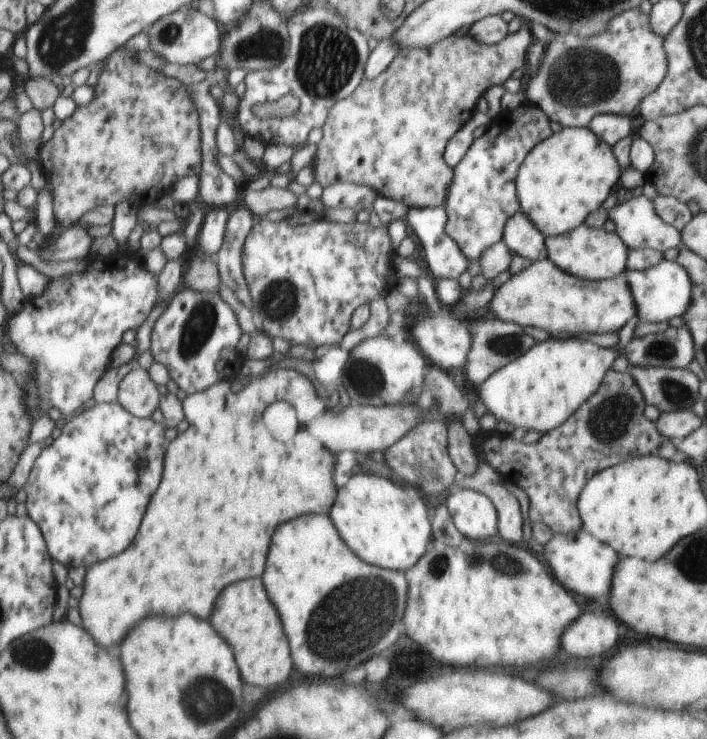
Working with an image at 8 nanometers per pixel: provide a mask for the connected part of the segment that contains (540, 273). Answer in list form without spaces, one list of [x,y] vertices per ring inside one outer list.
[[[550,259],[532,261],[521,272],[511,275],[482,309],[503,322],[520,327],[541,328],[550,334],[603,334],[617,332],[637,313],[630,283],[622,272],[602,281],[583,280],[559,270]]]

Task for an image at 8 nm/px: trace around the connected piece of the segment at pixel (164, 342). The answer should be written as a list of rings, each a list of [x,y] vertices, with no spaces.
[[[181,286],[154,322],[149,350],[153,361],[162,364],[177,388],[188,395],[201,392],[219,380],[231,380],[238,374],[241,356],[235,354],[235,346],[239,336],[241,330],[235,312],[217,292],[192,291]]]

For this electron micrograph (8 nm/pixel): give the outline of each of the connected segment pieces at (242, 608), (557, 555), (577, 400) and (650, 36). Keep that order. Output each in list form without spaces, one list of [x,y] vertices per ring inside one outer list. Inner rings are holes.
[[[251,578],[243,582],[235,582],[235,586],[227,586],[223,594],[219,594],[219,602],[215,602],[215,614],[207,618],[211,628],[221,636],[233,654],[237,672],[241,680],[251,686],[281,686],[291,674],[290,645],[286,634],[283,634],[281,622],[277,618],[275,608],[267,600],[267,593],[260,578]]]
[[[577,530],[573,534],[553,533],[550,541],[543,545],[543,552],[540,553],[551,572],[558,578],[567,590],[579,596],[587,598],[601,598],[601,604],[607,602],[607,594],[611,588],[613,578],[613,564],[621,560],[618,551],[611,550],[606,543],[599,542],[594,536],[587,534],[587,531]]]
[[[549,340],[536,342],[505,366],[492,372],[477,386],[477,400],[496,420],[513,428],[545,434],[565,422],[599,388],[613,358],[620,354],[587,340]]]
[[[639,8],[625,10],[617,17],[610,18],[603,32],[590,37],[554,34],[546,43],[539,68],[527,82],[526,102],[539,106],[543,114],[562,127],[586,127],[595,116],[601,114],[628,116],[637,104],[641,104],[643,97],[653,93],[665,80],[668,73],[665,42],[663,36],[651,29],[649,14],[641,12]]]

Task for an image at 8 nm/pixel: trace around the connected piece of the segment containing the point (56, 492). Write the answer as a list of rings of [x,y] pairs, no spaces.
[[[115,399],[92,403],[67,419],[57,435],[45,445],[25,484],[27,515],[42,527],[51,556],[66,568],[86,568],[125,552],[143,522],[151,494],[161,476],[163,428],[151,417],[139,418]]]

